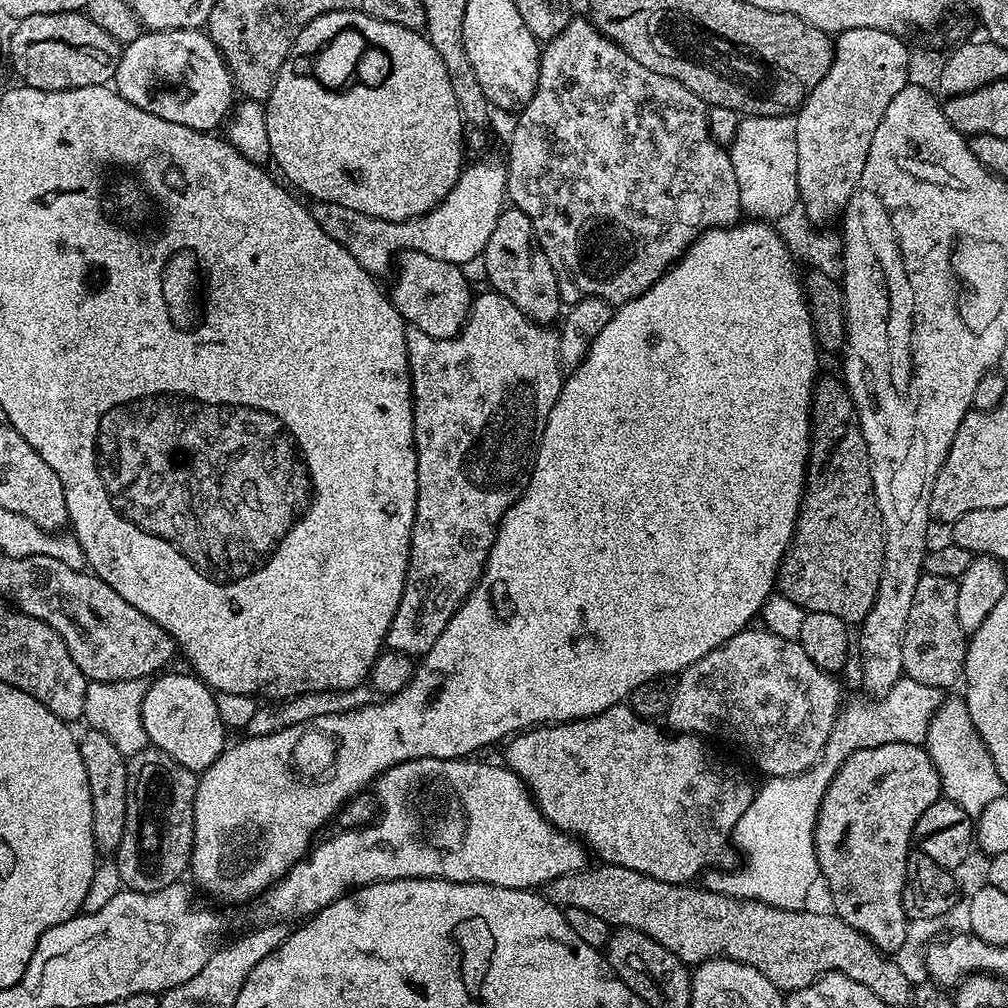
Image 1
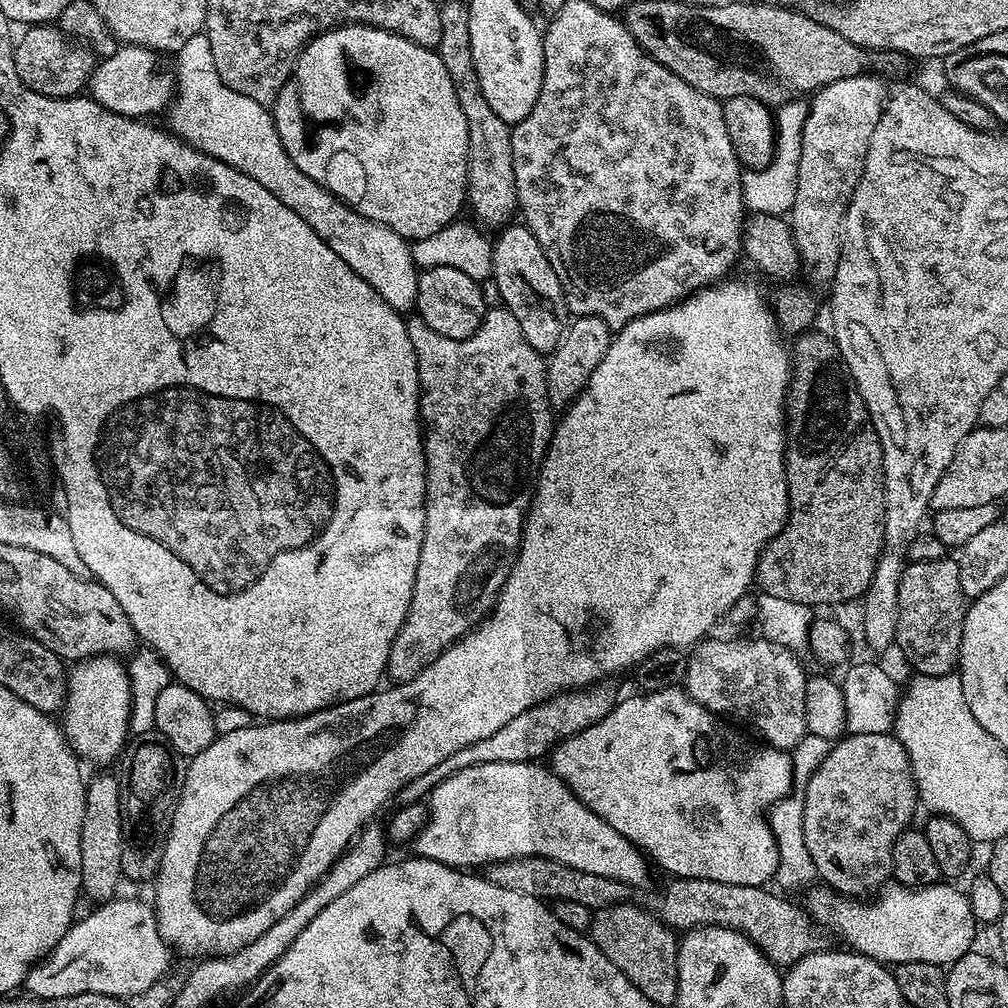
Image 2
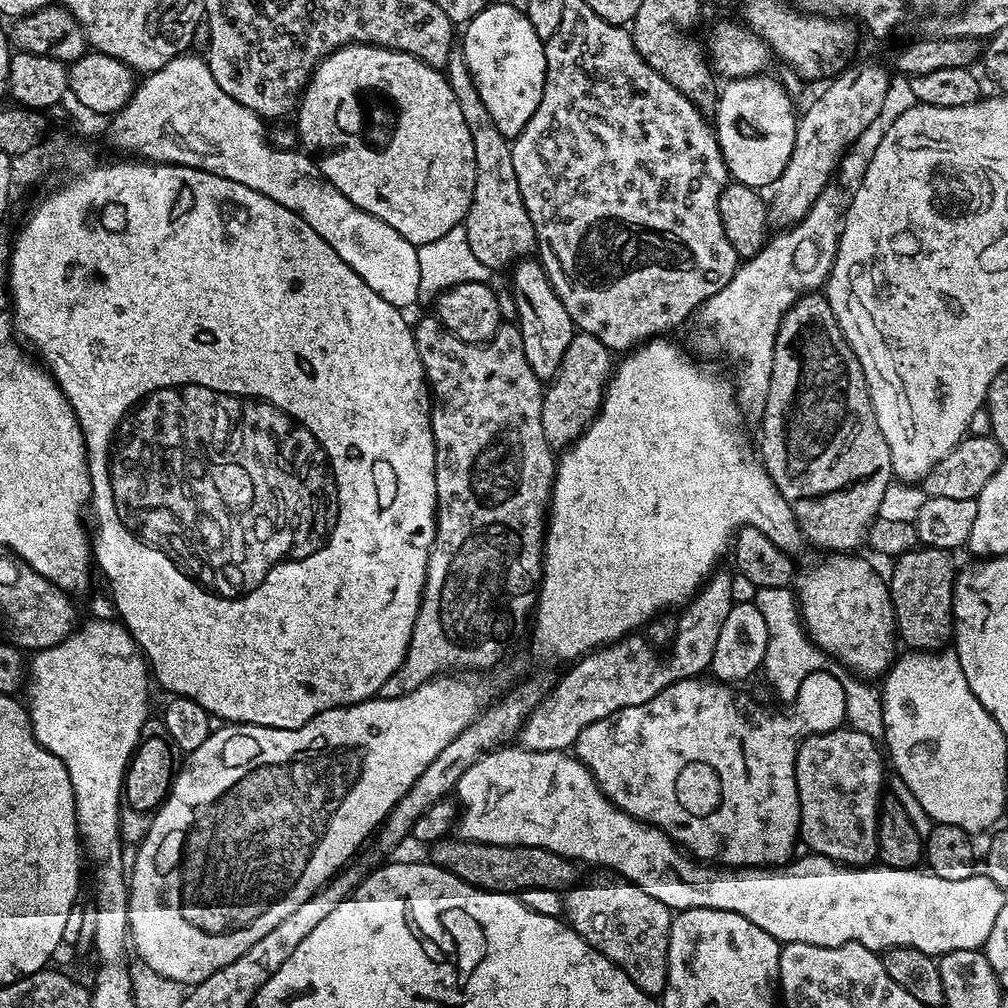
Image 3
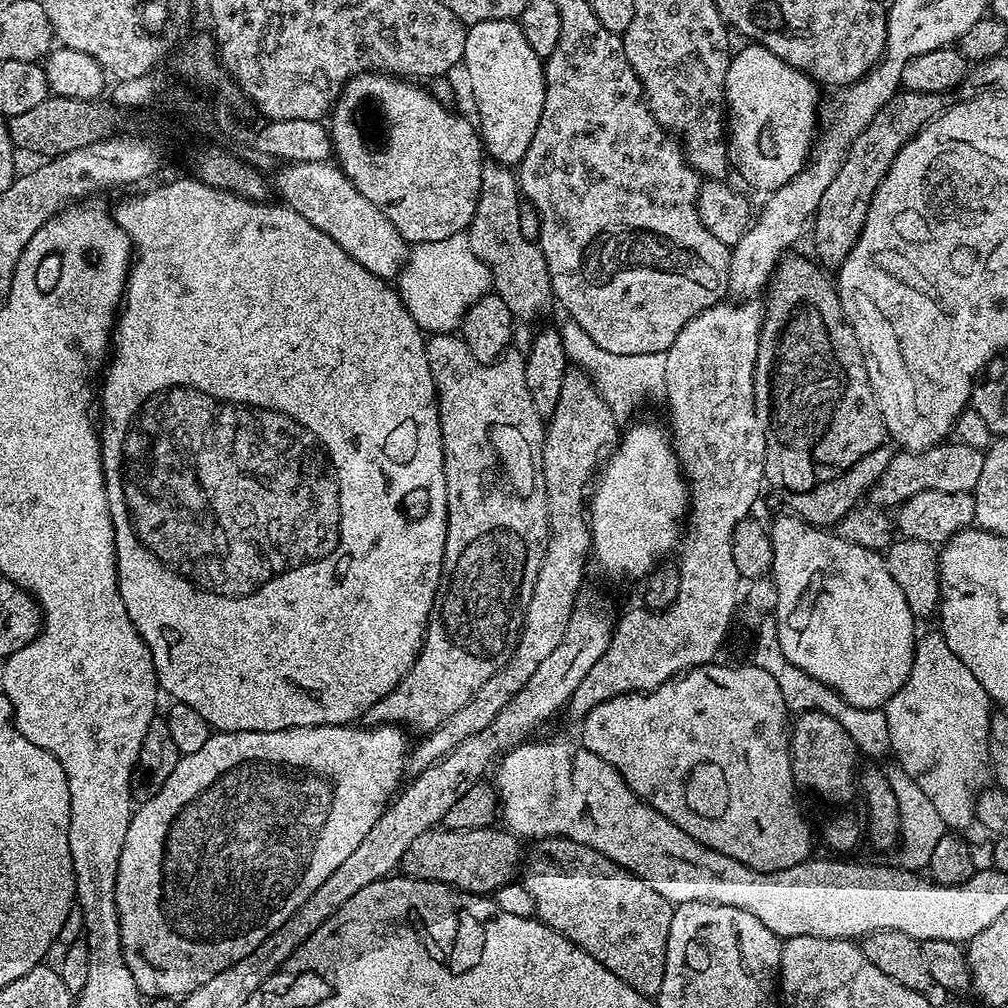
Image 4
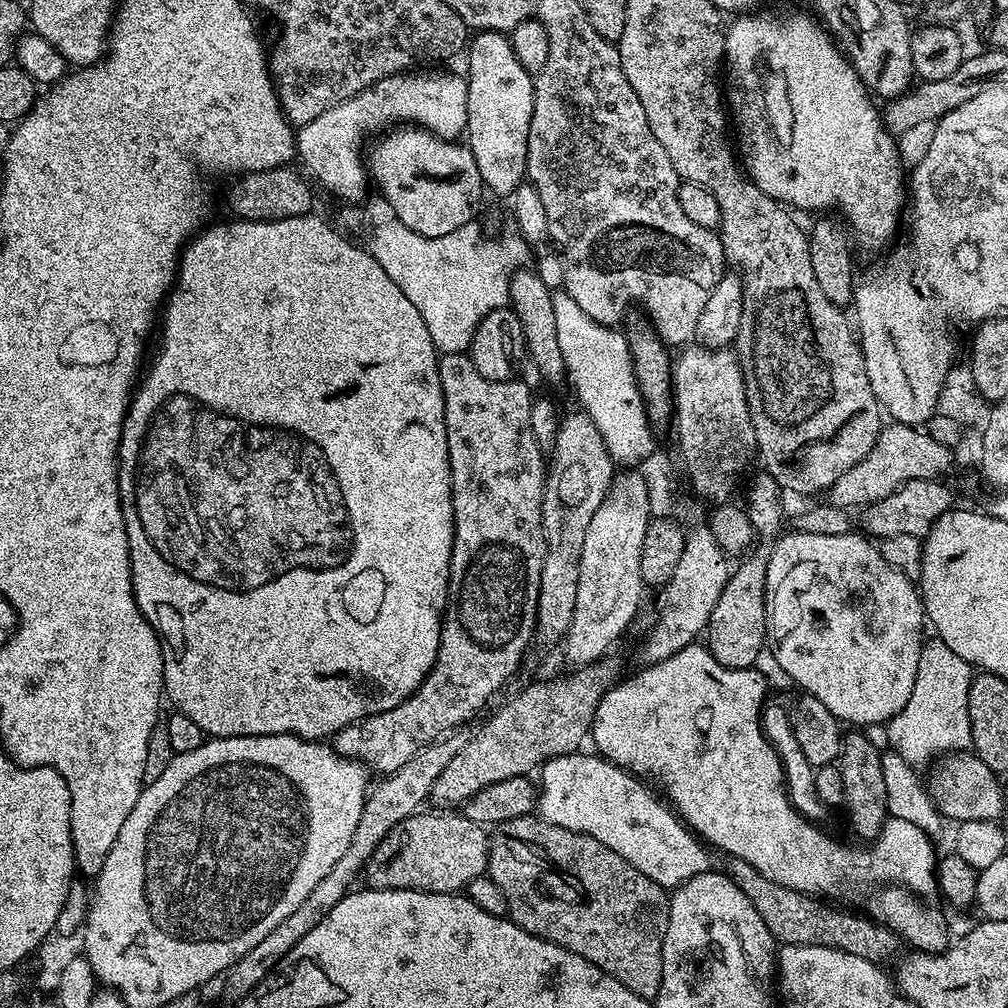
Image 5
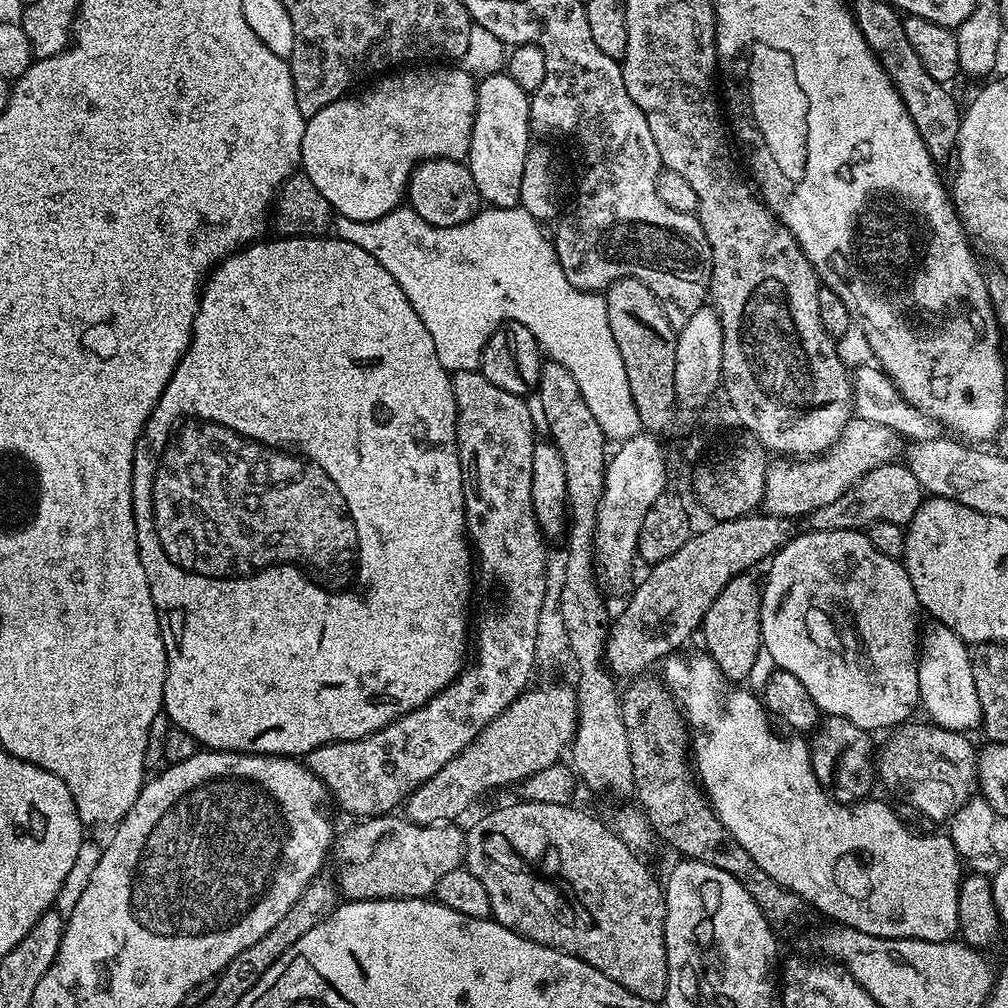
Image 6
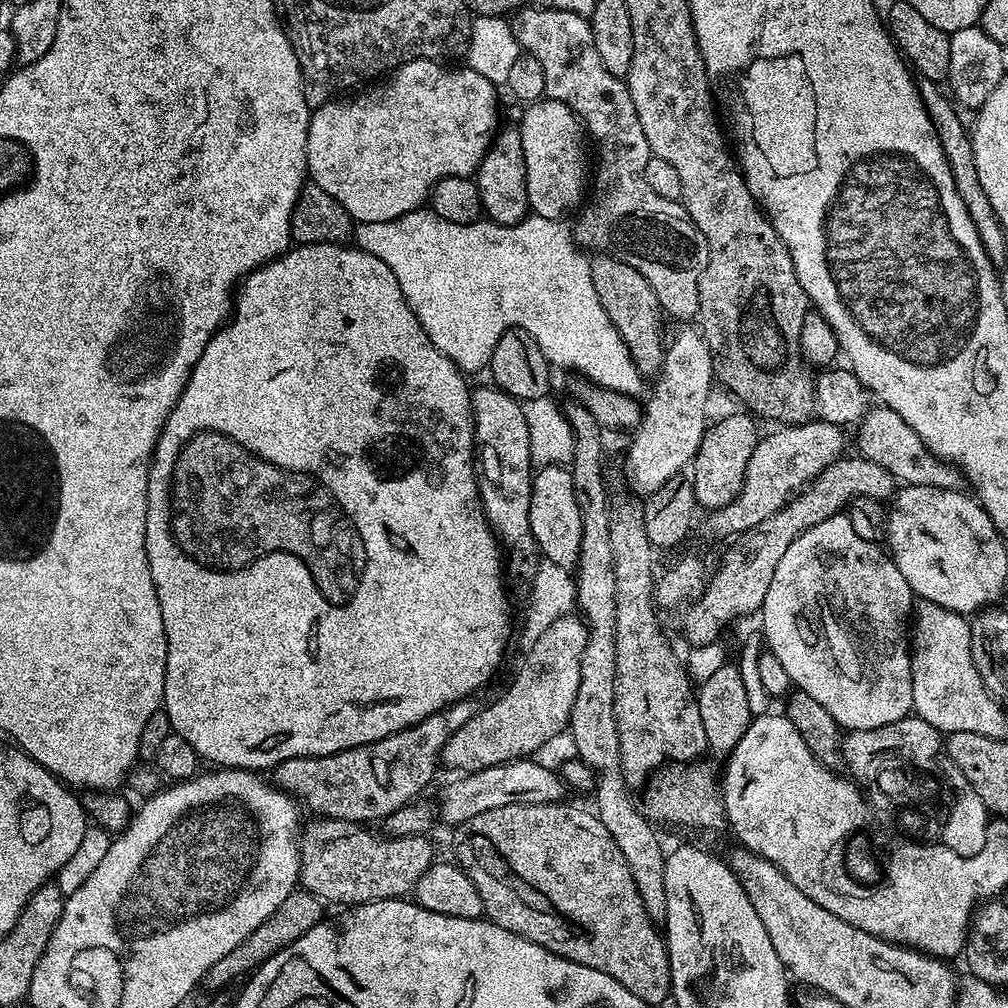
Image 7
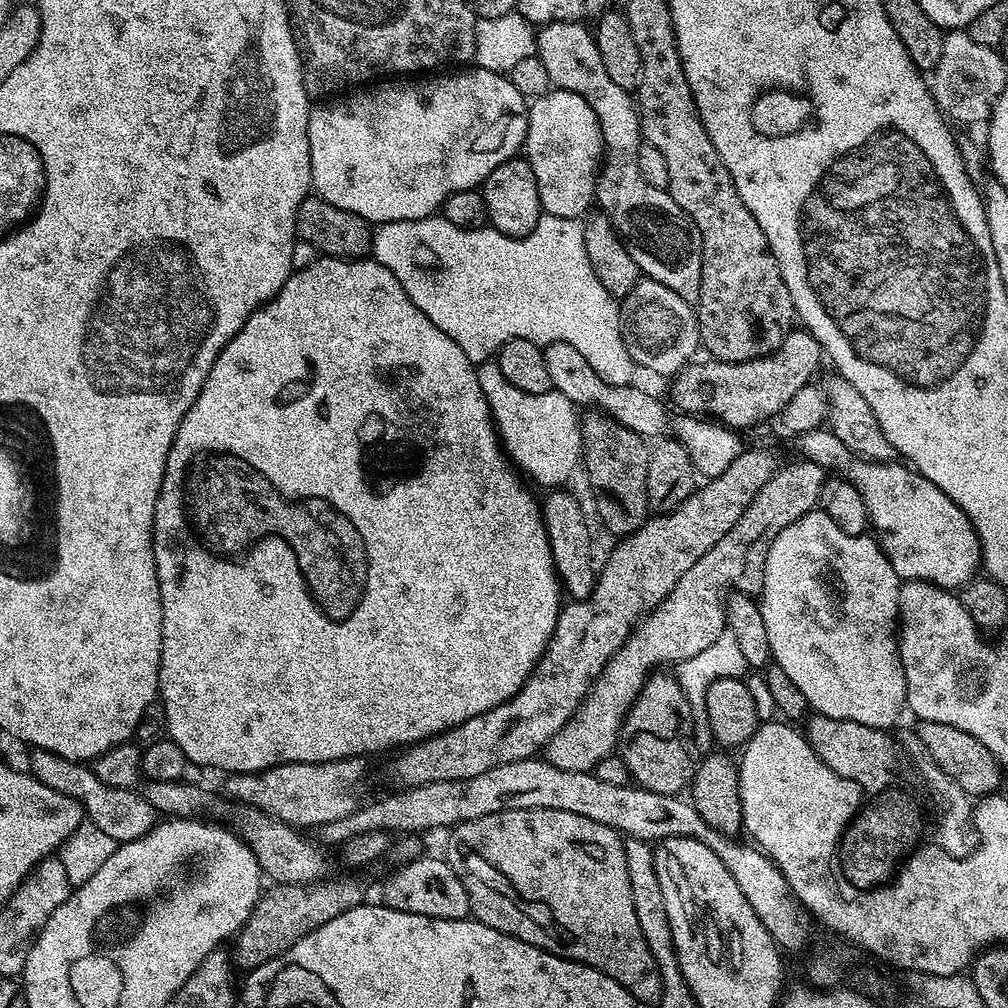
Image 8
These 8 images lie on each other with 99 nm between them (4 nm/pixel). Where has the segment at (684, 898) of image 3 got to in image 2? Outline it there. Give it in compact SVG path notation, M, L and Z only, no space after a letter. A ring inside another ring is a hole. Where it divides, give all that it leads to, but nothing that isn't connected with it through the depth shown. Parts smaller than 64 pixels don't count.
M486 762L470 766L450 775L429 793L426 799L428 821L414 841L415 855L434 862L442 862L451 868L480 870L498 860L512 860L516 856L541 856L586 874L602 874L602 878L614 878L629 886L640 884L648 876L649 861L643 852L631 844L614 826L610 826L598 814L591 812L561 782L551 767L540 762ZM892 882L879 895L867 902L860 898L842 896L827 886L813 887L811 889L813 892L808 896L806 911L821 929L829 928L834 935L841 936L848 943L845 945L849 949L869 956L871 960L877 960L879 964L895 966L913 960L914 962L950 966L958 958L965 956L967 952L973 951L972 939L976 936L978 923L971 910L969 897L963 891L960 893L958 889L951 888L948 884L951 883L937 882L929 888L911 889L903 888L900 884Z

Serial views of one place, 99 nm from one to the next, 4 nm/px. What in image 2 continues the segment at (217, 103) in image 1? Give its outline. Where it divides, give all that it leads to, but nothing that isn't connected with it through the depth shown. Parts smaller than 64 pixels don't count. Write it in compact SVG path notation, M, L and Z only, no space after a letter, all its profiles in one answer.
M135 46L117 47L112 56L103 57L92 72L87 91L106 110L123 116L152 118L155 112L163 113L171 105L176 90L176 74L167 55L153 48Z

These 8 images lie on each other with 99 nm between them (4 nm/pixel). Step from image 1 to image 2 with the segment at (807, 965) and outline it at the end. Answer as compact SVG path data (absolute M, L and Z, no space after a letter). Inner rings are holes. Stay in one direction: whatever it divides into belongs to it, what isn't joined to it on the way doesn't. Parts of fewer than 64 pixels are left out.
M516 856L512 860L498 860L487 865L486 878L494 882L494 886L518 890L518 894L530 894L545 902L582 902L582 906L593 910L609 908L611 904L623 904L629 899L630 892L629 885L614 878L602 878L602 874L586 874L582 870L574 870L574 866L566 866L562 862L541 856ZM672 878L664 888L664 896L652 896L646 901L659 920L673 930L687 930L690 928L702 928L706 924L717 924L723 928L738 930L743 936L748 936L754 946L762 950L762 954L771 963L777 966L791 966L800 961L802 957L811 952L821 951L821 929L817 927L811 916L803 907L798 908L791 904L784 896L775 896L767 892L767 887L761 886L734 886L726 882L710 882L709 880L682 880Z

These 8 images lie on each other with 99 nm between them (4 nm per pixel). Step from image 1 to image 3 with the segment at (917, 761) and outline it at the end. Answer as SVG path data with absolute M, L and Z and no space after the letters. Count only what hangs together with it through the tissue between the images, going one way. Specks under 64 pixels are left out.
M849 726L830 733L814 734L799 741L796 749L796 789L800 799L799 839L809 853L830 858L850 868L868 866L878 856L878 822L885 795L884 766L886 756L881 745Z

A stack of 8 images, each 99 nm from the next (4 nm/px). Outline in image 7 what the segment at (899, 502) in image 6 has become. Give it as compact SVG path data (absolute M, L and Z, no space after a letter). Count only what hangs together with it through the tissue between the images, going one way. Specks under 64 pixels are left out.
M848 454L830 466L826 466L826 470L822 470L822 474L816 477L807 488L797 492L786 506L782 506L782 510L778 510L778 514L770 514L770 518L766 518L766 522L758 522L758 526L754 526L751 532L743 533L733 543L737 544L725 554L724 565L713 576L711 573L707 577L703 592L683 609L683 612L685 611L684 636L689 640L689 645L707 646L717 643L721 639L720 631L735 616L748 616L751 612L759 613L764 607L766 590L770 590L770 578L774 578L774 570L778 570L778 562L782 562L782 554L786 554L790 542L794 542L806 530L810 530L810 526L818 526L818 522L826 522L826 518L841 515L847 509L844 507L851 500L858 499L859 496L864 500L885 499L884 501L887 501L893 492L892 475L882 466L878 466L878 462L870 462L865 456Z

